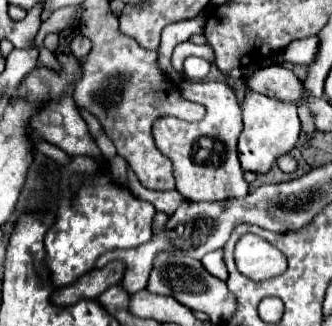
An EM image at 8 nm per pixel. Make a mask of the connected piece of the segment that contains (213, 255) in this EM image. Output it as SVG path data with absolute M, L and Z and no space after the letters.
M215 250L215 252L209 252L201 264L205 266L205 270L213 276L217 276L219 280L227 280L227 268L225 268L225 262L223 262L223 256L221 256L221 250Z

